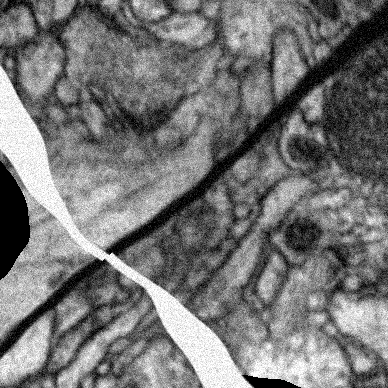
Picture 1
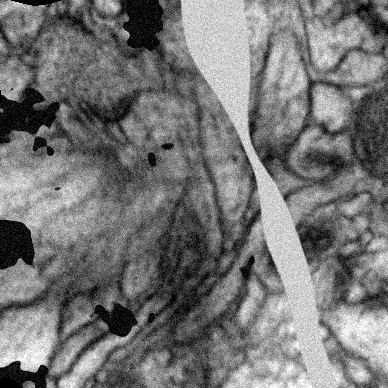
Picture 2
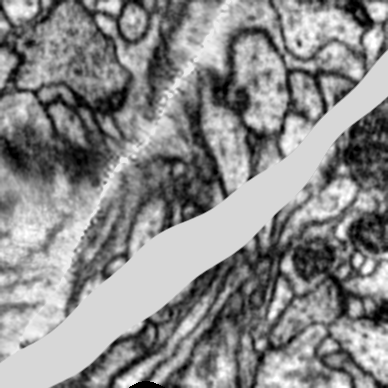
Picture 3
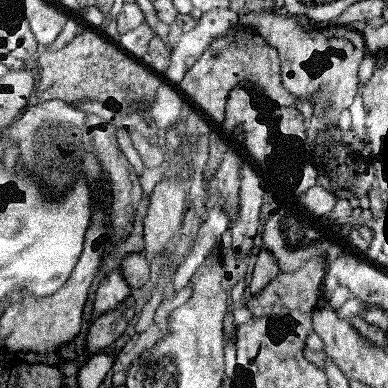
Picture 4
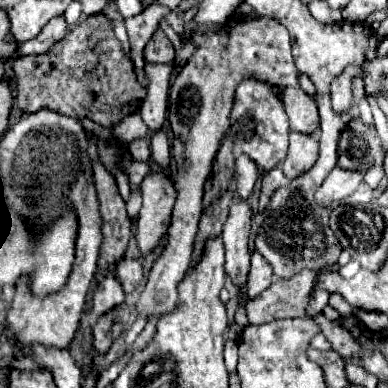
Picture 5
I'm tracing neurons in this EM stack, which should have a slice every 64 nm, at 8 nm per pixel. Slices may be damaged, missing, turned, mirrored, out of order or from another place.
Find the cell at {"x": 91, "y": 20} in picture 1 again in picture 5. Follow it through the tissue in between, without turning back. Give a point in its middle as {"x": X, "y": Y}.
{"x": 85, "y": 76}

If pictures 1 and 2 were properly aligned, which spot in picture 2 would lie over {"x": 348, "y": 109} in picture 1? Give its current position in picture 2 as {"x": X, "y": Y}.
{"x": 379, "y": 117}

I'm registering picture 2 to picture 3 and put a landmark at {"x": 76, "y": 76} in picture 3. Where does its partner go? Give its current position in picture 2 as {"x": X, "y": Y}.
{"x": 83, "y": 92}

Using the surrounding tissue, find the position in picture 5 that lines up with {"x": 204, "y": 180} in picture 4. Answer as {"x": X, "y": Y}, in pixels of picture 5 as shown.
{"x": 193, "y": 193}

